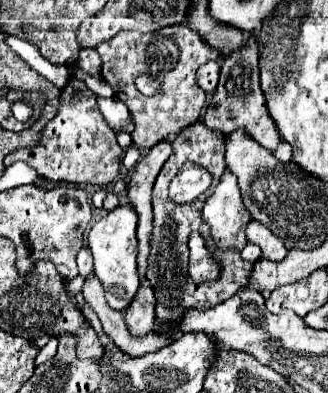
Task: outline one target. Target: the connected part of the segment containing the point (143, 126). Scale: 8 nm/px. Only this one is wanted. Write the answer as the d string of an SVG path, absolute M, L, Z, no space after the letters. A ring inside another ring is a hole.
M173 24L147 34L119 32L111 40L97 44L95 50L99 52L103 62L101 76L115 90L115 98L119 98L131 112L131 120L135 124L131 138L133 146L139 150L151 148L161 140L175 136L201 118L207 96L195 82L195 70L211 58L221 58L203 42L197 32L189 30L187 24ZM141 74L149 74L153 80L161 82L161 90L153 96L141 94L135 88L135 78Z

